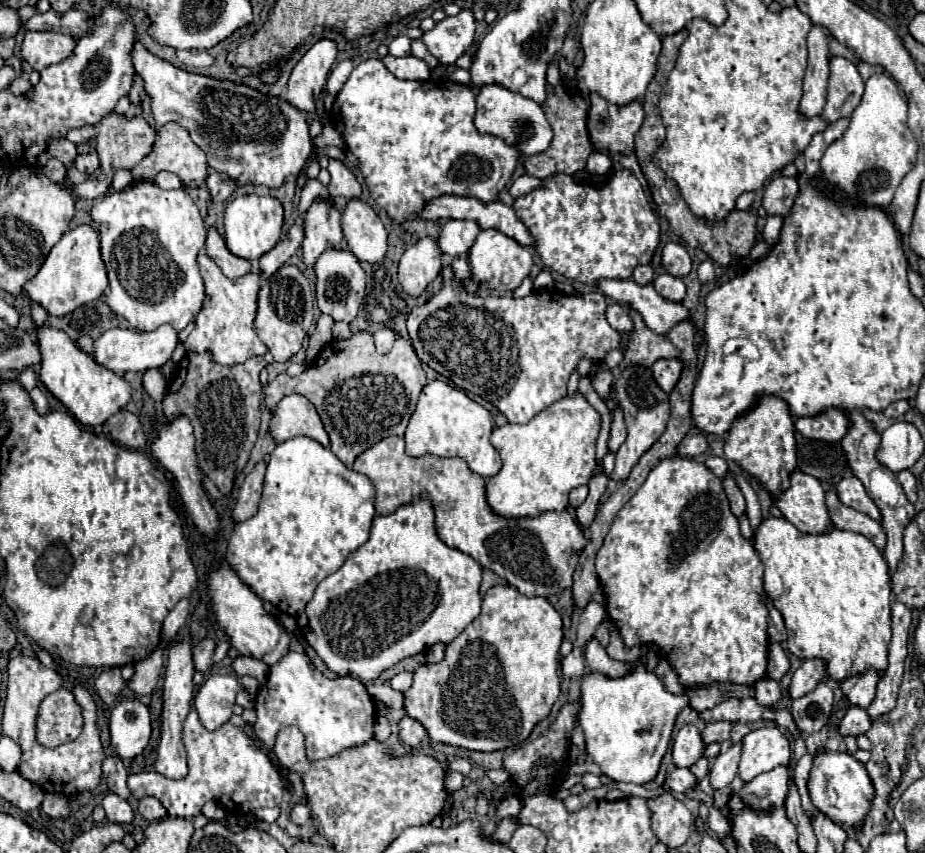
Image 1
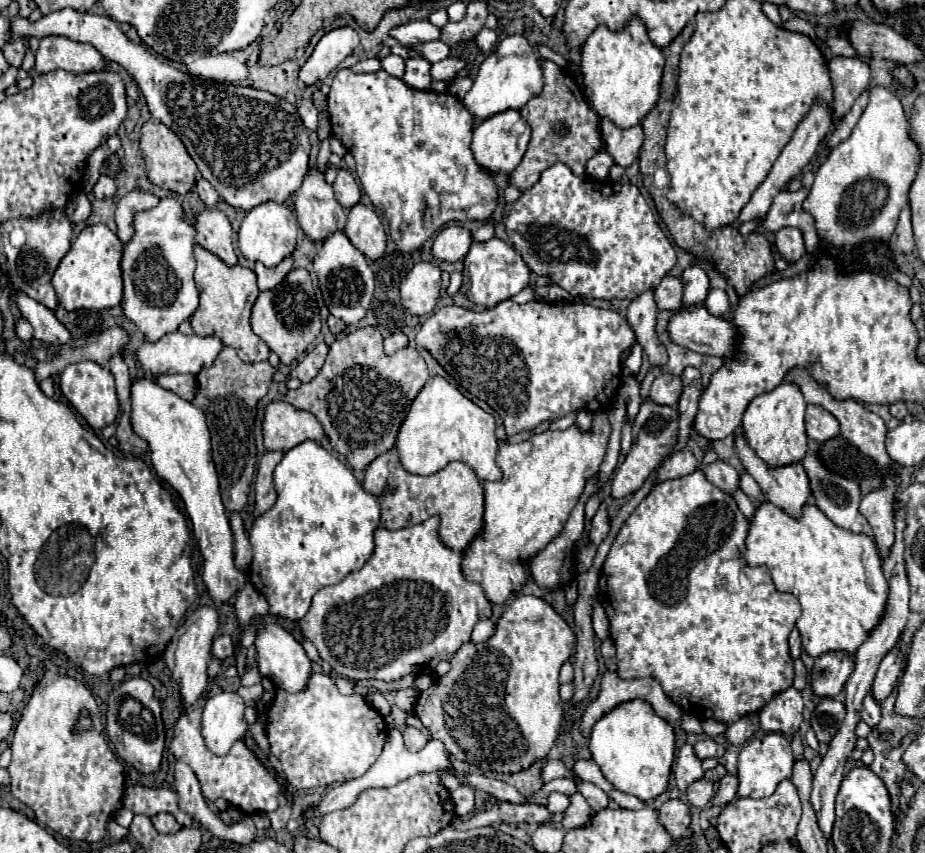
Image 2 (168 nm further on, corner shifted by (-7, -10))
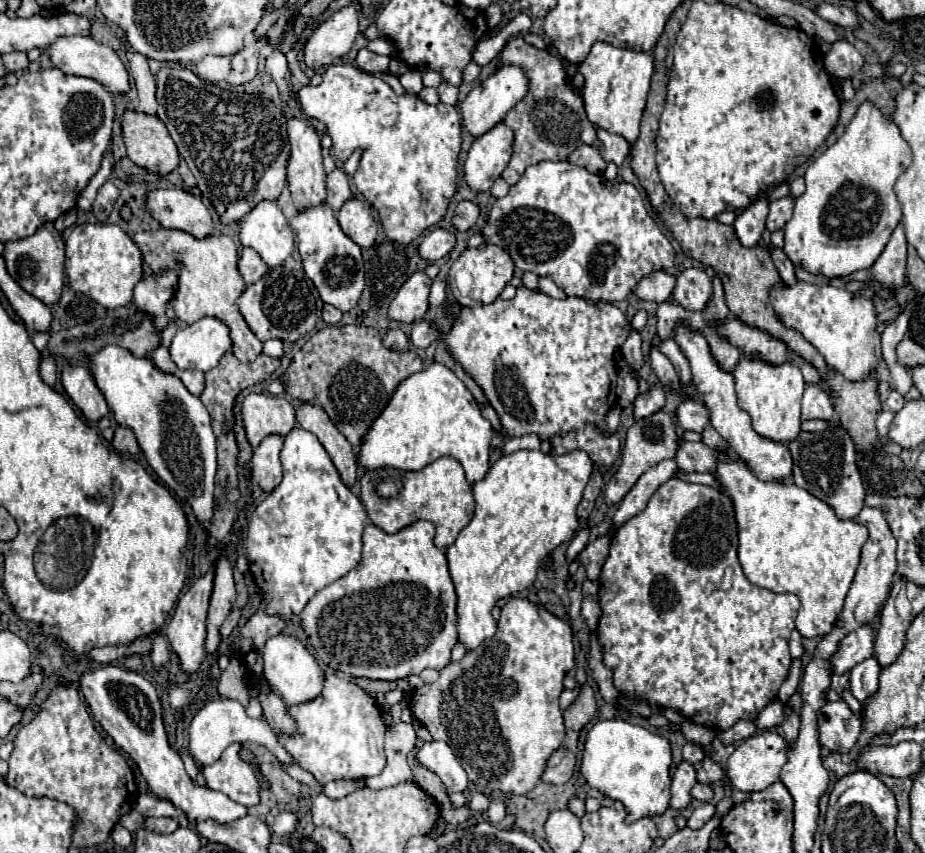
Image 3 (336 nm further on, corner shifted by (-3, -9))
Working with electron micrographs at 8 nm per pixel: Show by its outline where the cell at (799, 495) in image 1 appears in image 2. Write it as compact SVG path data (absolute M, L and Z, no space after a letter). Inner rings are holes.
M740 434L734 438L734 448L738 452L738 458L742 462L742 466L746 468L746 472L758 482L762 494L766 496L766 500L770 500L772 504L776 504L778 508L782 508L784 512L788 512L790 516L798 516L802 506L806 502L810 502L810 488L808 488L808 476L802 468L800 462L796 464L786 464L786 466L776 466L776 468L770 468L768 464L764 464L764 460L760 460L756 456L756 452L748 446L746 438Z

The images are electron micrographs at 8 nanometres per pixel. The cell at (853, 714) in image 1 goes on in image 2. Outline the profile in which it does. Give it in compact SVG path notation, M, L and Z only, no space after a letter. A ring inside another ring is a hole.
M868 692L868 696L864 698L860 718L862 718L868 726L876 726L876 724L880 722L880 704L876 702L876 698L874 698L870 692Z

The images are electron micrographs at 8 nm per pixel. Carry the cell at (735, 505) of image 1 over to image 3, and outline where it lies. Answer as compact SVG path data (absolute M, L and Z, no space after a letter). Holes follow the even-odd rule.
M684 443L678 447L676 463L684 473L716 473L718 459L704 443Z

